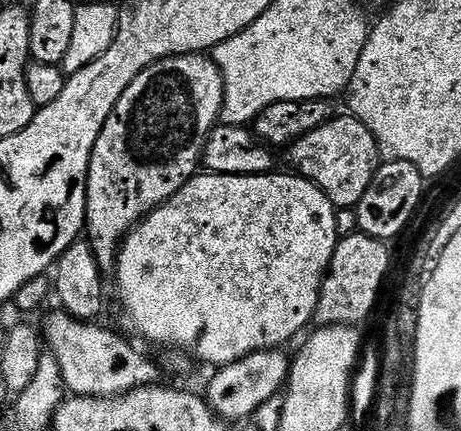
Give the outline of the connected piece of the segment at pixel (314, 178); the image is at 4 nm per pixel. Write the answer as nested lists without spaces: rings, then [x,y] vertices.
[[[349,118],[334,119],[306,136],[303,134],[295,138],[289,148],[293,170],[303,179],[318,184],[338,209],[353,208],[360,202],[380,166],[378,142],[374,140],[374,134],[361,119]]]

